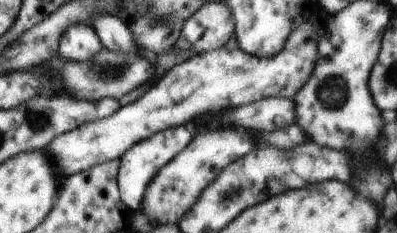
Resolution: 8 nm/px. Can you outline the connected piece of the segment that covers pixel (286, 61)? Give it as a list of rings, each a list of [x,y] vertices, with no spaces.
[[[305,22],[288,36],[283,50],[270,59],[260,59],[241,50],[215,50],[199,54],[189,62],[171,68],[139,100],[125,105],[107,118],[82,124],[73,131],[59,135],[47,152],[55,160],[59,179],[77,175],[91,167],[120,159],[128,148],[171,126],[181,126],[205,110],[221,110],[235,104],[251,104],[269,97],[292,99],[311,78],[318,62],[317,34],[313,24]]]

